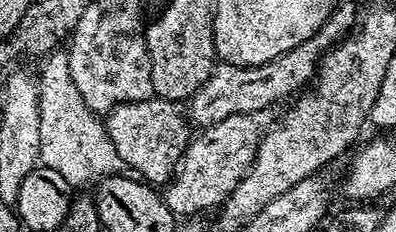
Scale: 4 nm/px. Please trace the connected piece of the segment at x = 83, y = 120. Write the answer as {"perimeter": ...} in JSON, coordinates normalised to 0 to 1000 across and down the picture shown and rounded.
{"perimeter":[[[146,203],[111,250],[104,315],[98,310],[98,651],[104,655],[101,707],[129,737],[149,737],[159,772],[169,772],[177,802],[215,797],[225,776],[306,754],[318,741],[316,690],[290,642],[290,616],[280,616],[275,569],[263,534],[210,444],[210,409],[189,375],[174,302],[174,233],[162,207]]]}

